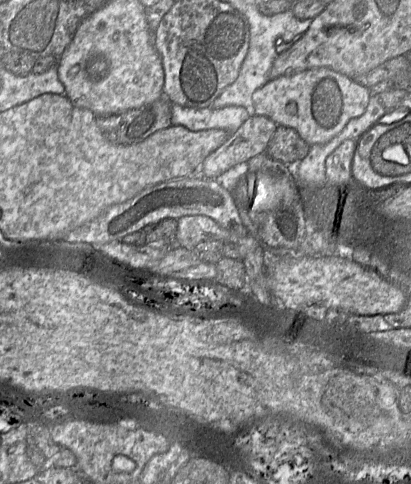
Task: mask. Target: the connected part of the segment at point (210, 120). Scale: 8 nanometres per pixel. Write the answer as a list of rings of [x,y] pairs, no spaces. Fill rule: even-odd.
[[[171,104],[170,111],[172,126],[183,126],[190,131],[222,129],[228,134],[237,131],[251,115],[255,115],[239,106],[212,109],[211,107],[188,108]]]

